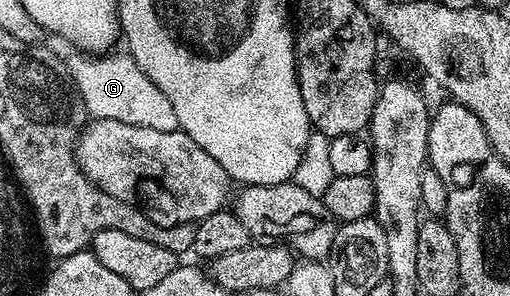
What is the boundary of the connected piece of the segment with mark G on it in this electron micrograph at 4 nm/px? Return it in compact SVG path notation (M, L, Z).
M72 46L64 47L63 50L61 57L68 70L68 76L79 90L86 113L92 119L127 122L131 126L147 126L151 130L164 132L178 131L175 106L171 106L167 94L163 94L139 70L138 64L128 52L113 52L98 58L90 58Z

